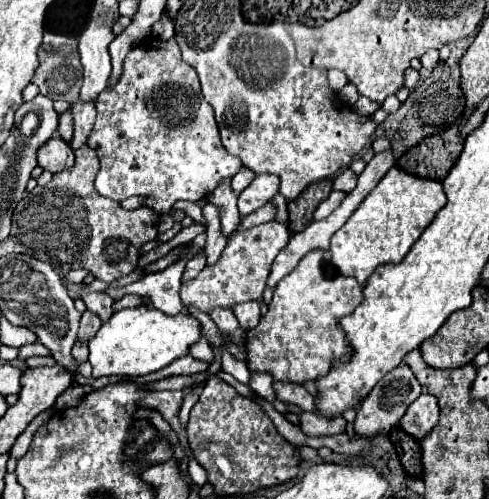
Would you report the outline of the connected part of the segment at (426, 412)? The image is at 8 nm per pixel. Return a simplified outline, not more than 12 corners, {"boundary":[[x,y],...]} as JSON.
{"boundary":[[421,395],[401,419],[421,441],[439,421],[433,395]]}

